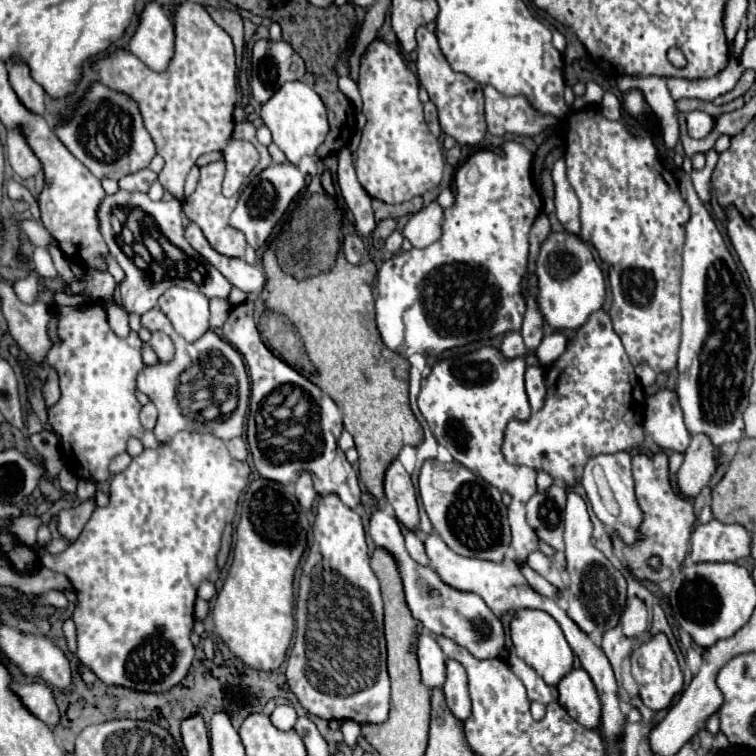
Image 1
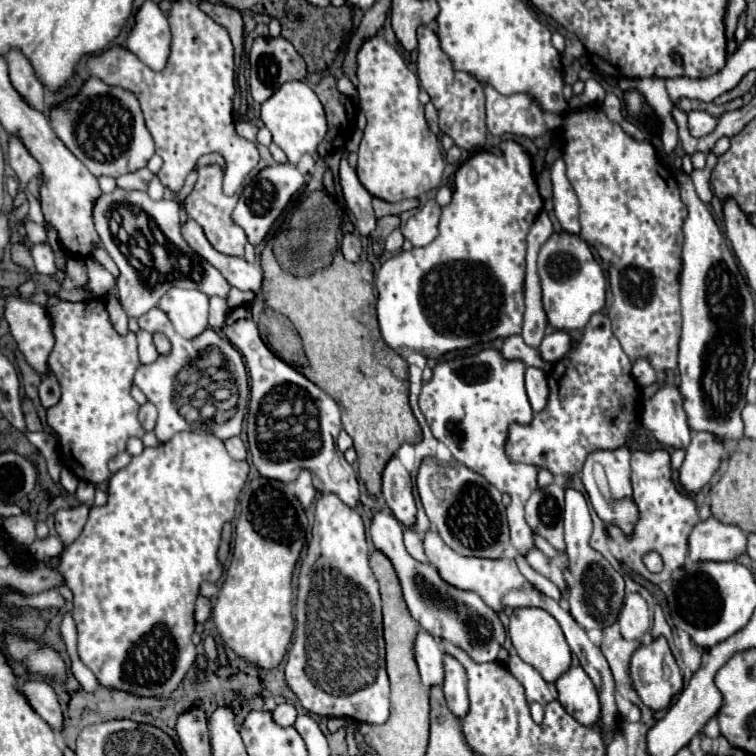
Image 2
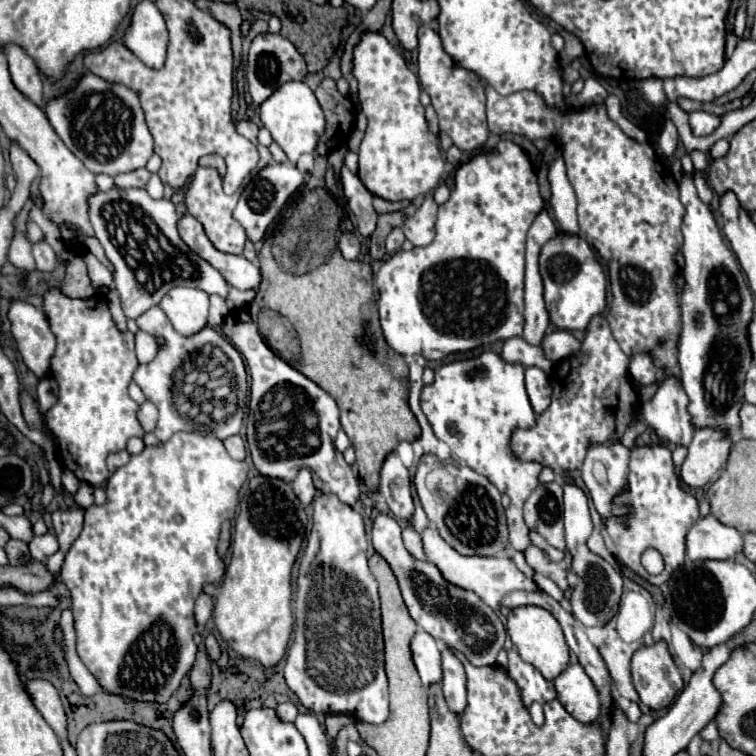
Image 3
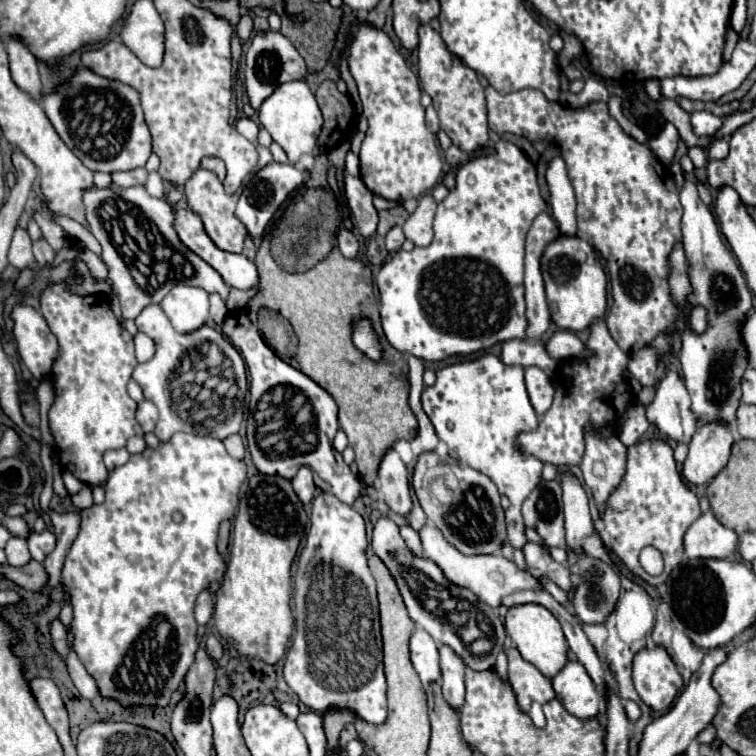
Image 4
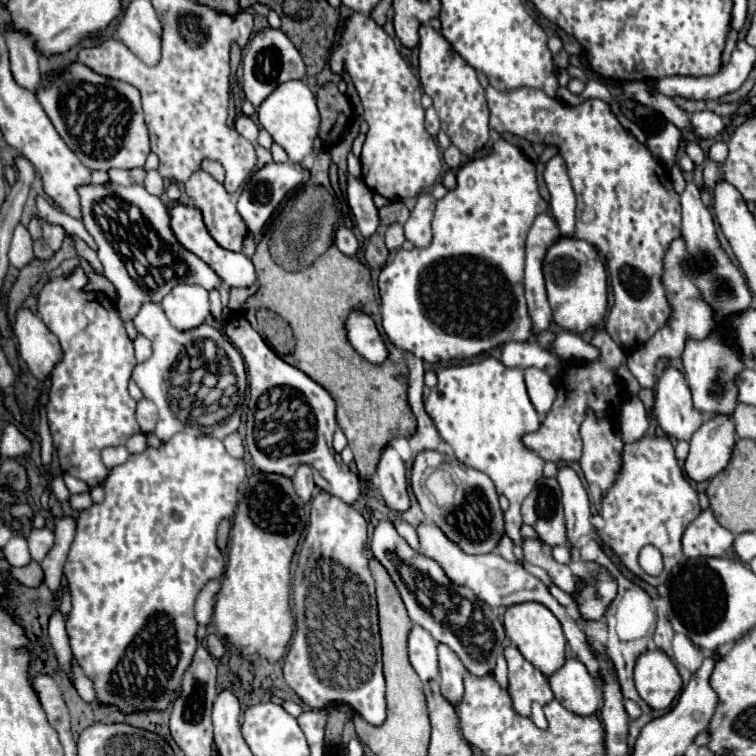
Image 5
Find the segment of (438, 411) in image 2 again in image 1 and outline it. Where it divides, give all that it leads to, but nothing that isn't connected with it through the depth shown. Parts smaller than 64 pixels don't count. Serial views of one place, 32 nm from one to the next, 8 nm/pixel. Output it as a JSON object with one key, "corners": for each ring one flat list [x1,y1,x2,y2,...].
{"corners":[[482,346,458,358,436,362,430,376,422,378,422,390,418,396,418,408,438,444,446,446,458,464,476,470,500,492,508,492,512,496,508,520,512,526,512,546,518,566,522,566,526,558,538,550,538,536,532,532,524,516,526,502,536,492,536,472,526,466,508,464,500,452,500,446,508,420,526,420,530,416,530,404,524,390,524,372,524,356,508,360,498,348]]}

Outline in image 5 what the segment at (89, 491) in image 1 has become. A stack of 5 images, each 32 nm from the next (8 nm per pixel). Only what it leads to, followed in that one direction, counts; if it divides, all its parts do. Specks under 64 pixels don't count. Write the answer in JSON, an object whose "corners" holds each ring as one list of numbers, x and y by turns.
{"corners":[[80,492,80,494,70,496,70,506,72,506,74,510,84,510,84,508,90,508,90,506,92,506,90,492]]}

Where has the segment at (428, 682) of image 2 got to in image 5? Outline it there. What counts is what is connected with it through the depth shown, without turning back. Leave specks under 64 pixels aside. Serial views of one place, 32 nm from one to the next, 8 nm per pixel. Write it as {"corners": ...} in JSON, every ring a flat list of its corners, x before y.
{"corners":[[414,624,410,638,408,638,408,648,410,648,410,662,420,676,422,682,438,678,438,656,436,656,436,640,424,628]]}

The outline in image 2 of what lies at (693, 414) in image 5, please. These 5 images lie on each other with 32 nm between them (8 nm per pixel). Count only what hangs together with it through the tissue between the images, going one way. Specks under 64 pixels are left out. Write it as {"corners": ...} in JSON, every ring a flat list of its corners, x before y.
{"corners":[[666,384,644,402,642,426,652,432,662,448,688,448,692,430,686,424,682,396,676,386]]}

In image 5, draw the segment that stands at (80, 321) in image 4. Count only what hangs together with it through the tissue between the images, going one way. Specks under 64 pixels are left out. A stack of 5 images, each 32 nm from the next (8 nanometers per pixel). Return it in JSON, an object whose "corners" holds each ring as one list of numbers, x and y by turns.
{"corners":[[76,268,68,278,50,280,38,296,38,314,44,320,44,324,58,336,62,346,62,360,54,366,50,376,50,402,48,402,48,424,54,438,54,448,60,460,60,468,62,472,68,472,74,478,84,480,90,488,94,488,100,486,108,476,100,452,108,446,126,444,128,436,142,430,134,418,136,402,128,394,128,380,136,366,132,340,128,338,124,324,118,312,114,310,110,298,102,292,84,292,86,282,88,278,80,268]]}

